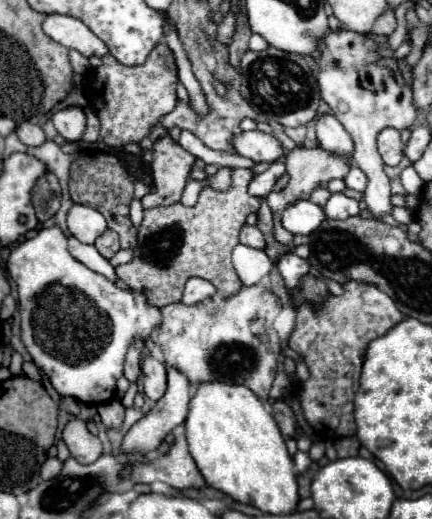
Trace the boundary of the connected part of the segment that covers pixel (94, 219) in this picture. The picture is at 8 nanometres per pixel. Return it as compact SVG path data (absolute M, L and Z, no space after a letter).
M74 204L68 210L68 230L80 242L94 244L94 240L106 230L106 220L98 210L90 206Z

